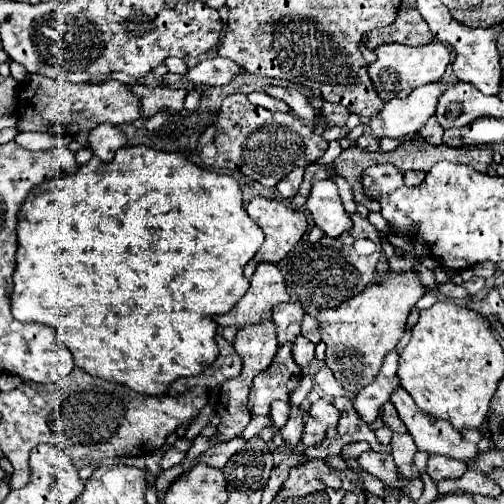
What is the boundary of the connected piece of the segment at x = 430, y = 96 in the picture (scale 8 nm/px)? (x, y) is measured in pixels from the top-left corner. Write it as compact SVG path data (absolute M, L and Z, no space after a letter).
M436 82L412 90L412 94L406 98L388 100L380 114L374 114L368 122L372 134L378 138L402 138L406 134L418 132L434 114L442 92L444 86Z

